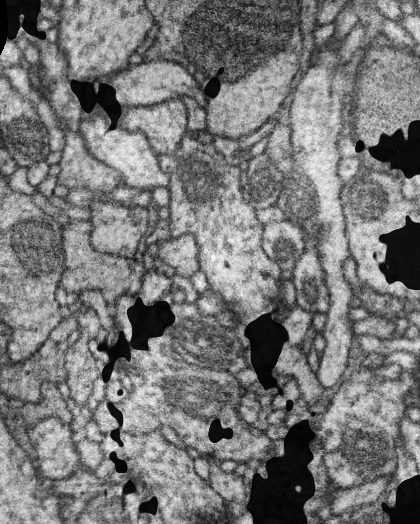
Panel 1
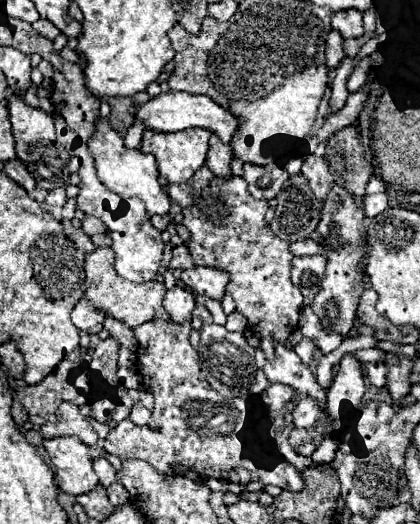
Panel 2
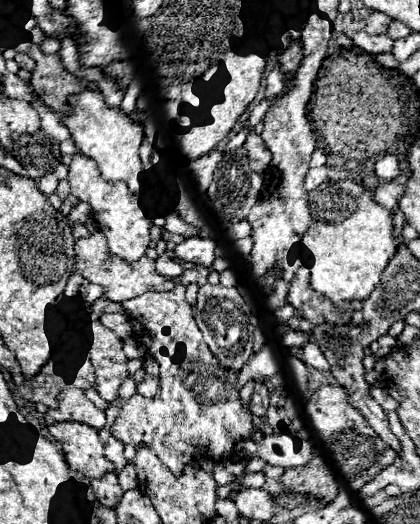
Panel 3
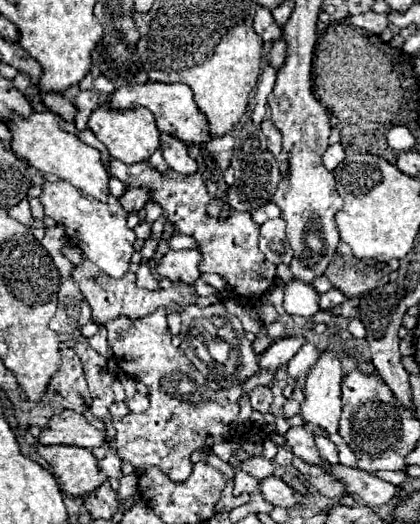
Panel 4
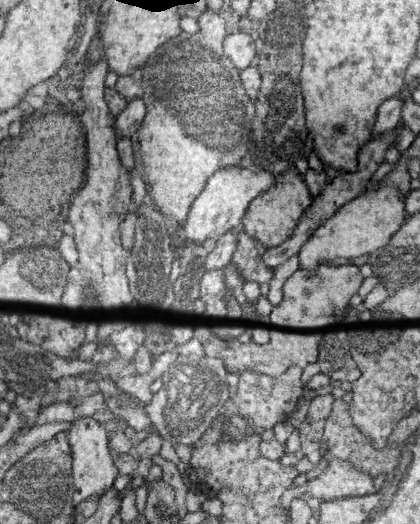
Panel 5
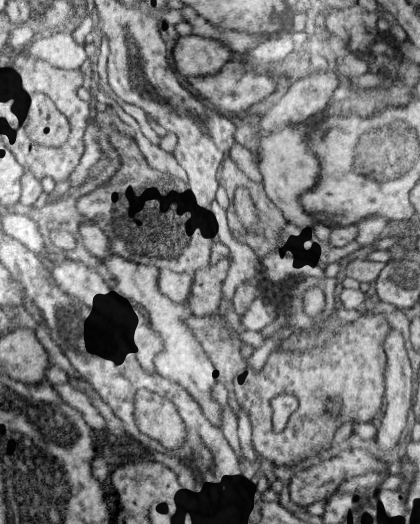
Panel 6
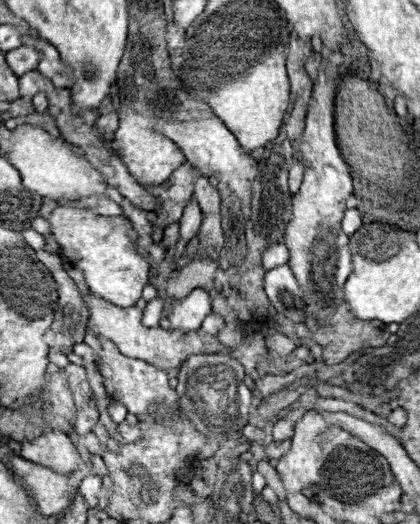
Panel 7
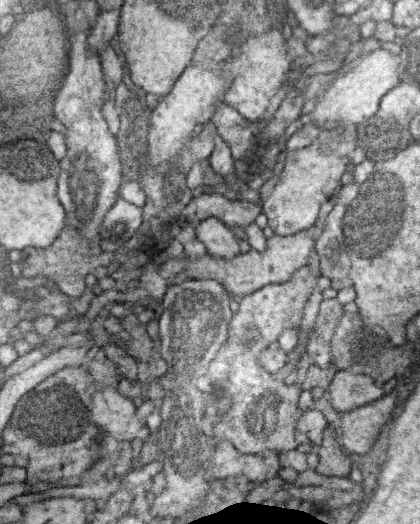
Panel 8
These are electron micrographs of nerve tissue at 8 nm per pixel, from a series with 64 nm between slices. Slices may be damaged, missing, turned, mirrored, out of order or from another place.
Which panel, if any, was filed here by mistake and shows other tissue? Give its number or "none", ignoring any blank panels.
6

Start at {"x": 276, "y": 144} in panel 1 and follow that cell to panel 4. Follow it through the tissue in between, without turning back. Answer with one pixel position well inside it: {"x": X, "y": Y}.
{"x": 274, "y": 137}

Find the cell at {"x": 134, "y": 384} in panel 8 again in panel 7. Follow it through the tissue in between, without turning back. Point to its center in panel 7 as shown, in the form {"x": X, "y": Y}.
{"x": 276, "y": 449}

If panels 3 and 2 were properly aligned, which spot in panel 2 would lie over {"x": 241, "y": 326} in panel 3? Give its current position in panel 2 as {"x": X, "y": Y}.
{"x": 245, "y": 369}

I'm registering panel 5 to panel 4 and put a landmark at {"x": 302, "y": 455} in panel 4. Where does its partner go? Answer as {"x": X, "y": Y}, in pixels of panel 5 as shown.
{"x": 110, "y": 514}

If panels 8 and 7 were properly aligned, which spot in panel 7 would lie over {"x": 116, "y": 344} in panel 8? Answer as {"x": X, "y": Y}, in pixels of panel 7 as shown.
{"x": 292, "y": 409}

